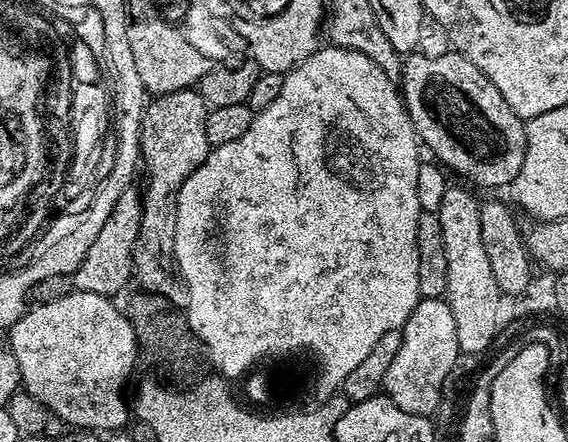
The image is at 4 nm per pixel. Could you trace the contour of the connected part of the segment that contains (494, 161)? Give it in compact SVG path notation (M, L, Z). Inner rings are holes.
M413 51L403 58L398 88L421 146L427 152L429 149L445 170L473 181L468 182L473 186L511 186L522 169L522 159L526 159L525 122L510 111L502 91L470 59L455 51L433 57L420 52Z

